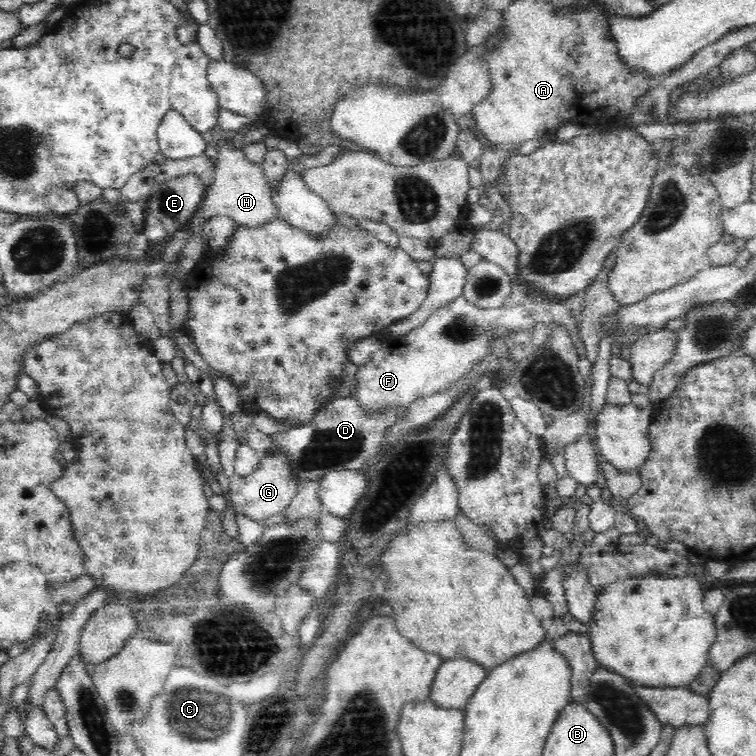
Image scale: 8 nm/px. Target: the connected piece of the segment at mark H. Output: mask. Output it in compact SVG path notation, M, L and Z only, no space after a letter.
M226 142L218 150L217 163L214 168L214 180L207 187L204 200L201 204L202 220L210 220L212 216L227 216L237 226L260 228L274 218L281 218L276 203L272 201L271 186L265 177L264 169L252 164L246 157L242 148Z

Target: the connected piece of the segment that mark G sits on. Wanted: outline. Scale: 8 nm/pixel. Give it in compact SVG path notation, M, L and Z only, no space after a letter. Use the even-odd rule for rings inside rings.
M268 450L262 454L263 460L258 470L245 477L230 477L230 500L233 502L235 512L248 516L252 520L264 524L265 520L276 514L281 514L290 506L292 498L298 492L300 480L297 480L287 465L286 455L280 451Z

